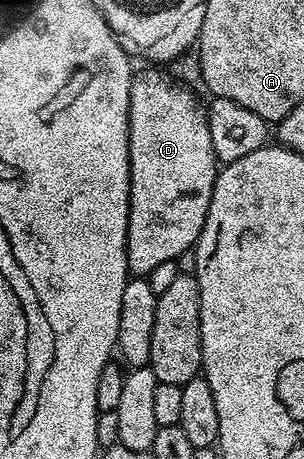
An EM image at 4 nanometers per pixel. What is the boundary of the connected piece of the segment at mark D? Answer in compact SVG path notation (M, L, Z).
M142 72L130 82L130 213L128 214L128 238L126 253L128 254L129 275L134 278L146 278L156 266L163 262L181 261L182 255L189 253L197 244L204 230L204 222L208 218L208 206L212 202L212 190L218 177L220 165L212 150L212 134L208 134L208 118L203 101L198 101L182 84L177 84L170 76L162 72Z

